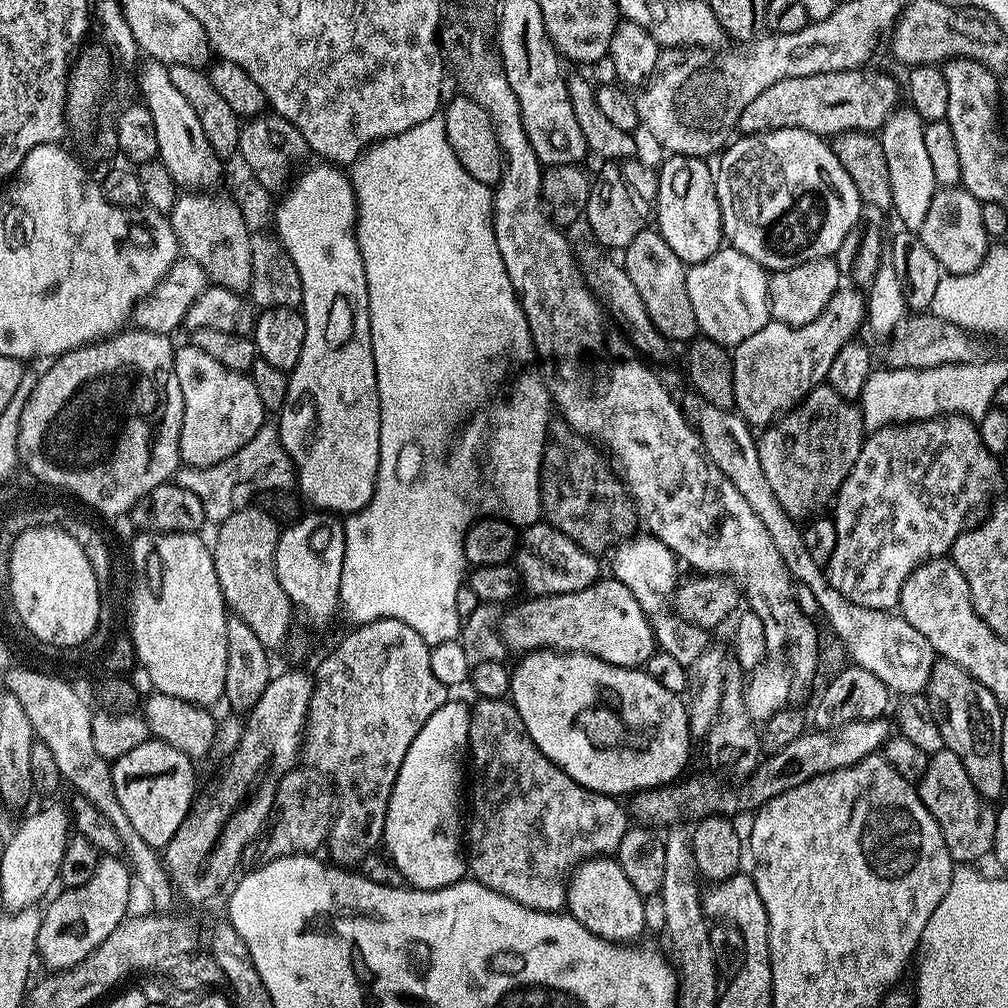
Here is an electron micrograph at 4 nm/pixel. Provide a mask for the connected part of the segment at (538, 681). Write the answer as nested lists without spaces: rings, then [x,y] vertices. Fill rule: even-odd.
[[[541,650],[521,655],[517,660],[520,661],[517,662],[516,669],[513,667],[510,672],[512,705],[518,710],[534,746],[538,746],[538,750],[542,754],[546,754],[546,758],[550,758],[550,762],[554,762],[554,766],[558,766],[566,775],[574,778],[574,782],[578,782],[582,787],[589,788],[591,791],[600,792],[602,795],[623,798],[624,795],[627,797],[629,794],[645,792],[647,788],[662,788],[666,784],[681,779],[680,771],[687,766],[688,755],[691,754],[692,743],[694,743],[694,737],[688,725],[688,709],[685,701],[677,693],[666,690],[666,686],[654,682],[654,678],[650,678],[650,674],[646,670],[641,670],[639,667],[614,666],[610,662],[602,662],[598,658],[588,656],[584,652]]]

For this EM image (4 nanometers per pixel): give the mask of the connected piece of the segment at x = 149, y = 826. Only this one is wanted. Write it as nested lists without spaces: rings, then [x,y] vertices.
[[[149,738],[142,746],[134,746],[130,754],[122,754],[112,764],[114,794],[118,794],[118,802],[122,802],[122,810],[126,810],[126,818],[130,818],[134,830],[138,830],[151,848],[164,849],[192,811],[198,796],[196,772],[192,767],[192,757],[155,738]]]

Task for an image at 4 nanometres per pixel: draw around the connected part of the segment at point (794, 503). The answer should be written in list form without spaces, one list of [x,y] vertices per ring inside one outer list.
[[[821,386],[805,396],[791,412],[785,412],[775,422],[759,433],[756,441],[758,459],[762,471],[778,498],[782,510],[793,518],[808,518],[824,499],[840,491],[842,482],[850,474],[854,462],[858,462],[858,454],[862,450],[866,433],[862,414],[853,401],[842,398],[832,388]]]

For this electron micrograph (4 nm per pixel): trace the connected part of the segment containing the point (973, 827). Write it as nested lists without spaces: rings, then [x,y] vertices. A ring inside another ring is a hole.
[[[947,750],[934,753],[928,761],[926,774],[920,779],[918,791],[926,810],[930,810],[930,814],[938,822],[946,850],[957,865],[975,865],[975,860],[991,853],[996,808],[982,794],[978,794],[978,790],[974,790],[974,782],[970,782],[966,766],[962,766],[962,758],[958,758],[958,754]]]

